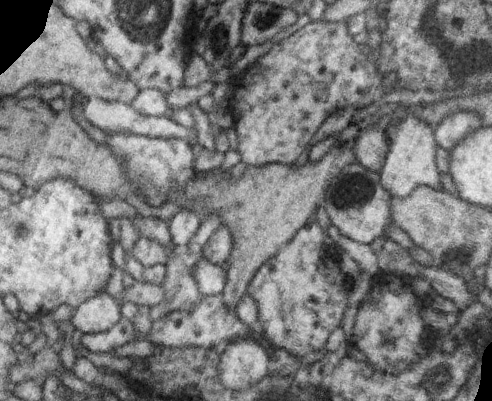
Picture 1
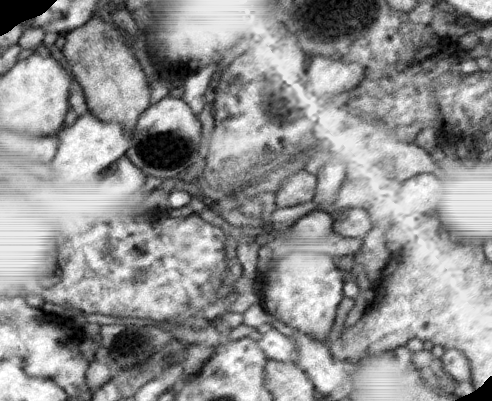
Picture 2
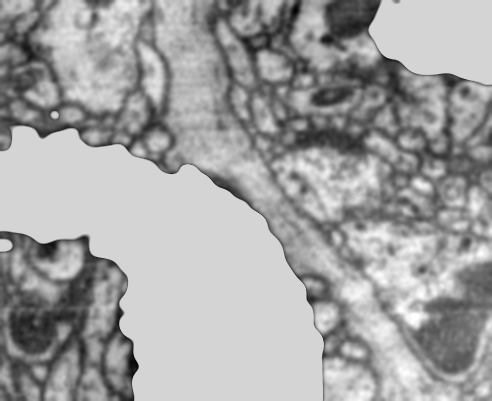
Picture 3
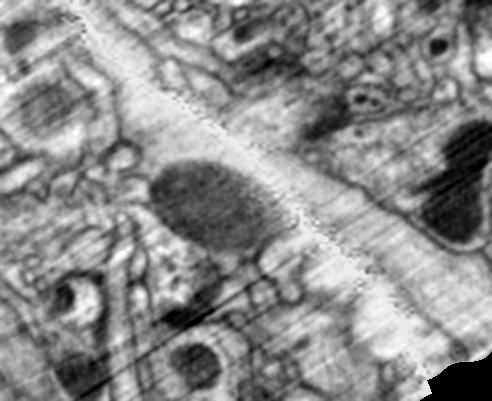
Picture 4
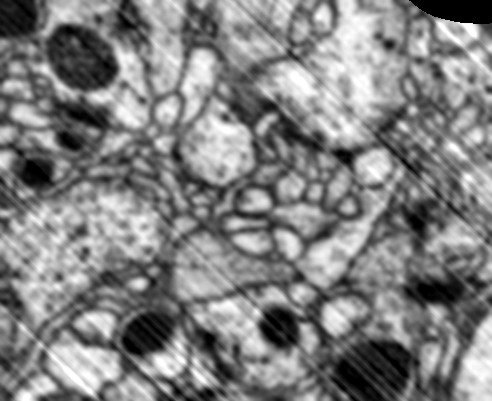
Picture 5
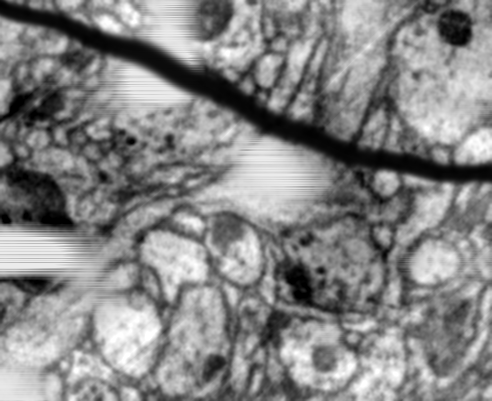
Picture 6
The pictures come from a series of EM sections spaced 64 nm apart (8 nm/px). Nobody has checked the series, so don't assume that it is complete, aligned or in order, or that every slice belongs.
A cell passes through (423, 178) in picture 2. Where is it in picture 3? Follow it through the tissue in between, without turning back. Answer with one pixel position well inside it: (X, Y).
(42, 90)

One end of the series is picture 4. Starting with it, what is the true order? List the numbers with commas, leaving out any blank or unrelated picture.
4, 3, 6, 1, 5, 2

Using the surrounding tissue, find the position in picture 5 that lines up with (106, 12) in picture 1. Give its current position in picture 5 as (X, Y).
(105, 30)

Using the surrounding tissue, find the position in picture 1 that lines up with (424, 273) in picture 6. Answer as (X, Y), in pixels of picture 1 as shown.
(256, 367)

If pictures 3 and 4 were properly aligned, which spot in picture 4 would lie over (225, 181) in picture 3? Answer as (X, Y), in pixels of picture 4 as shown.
(207, 167)

